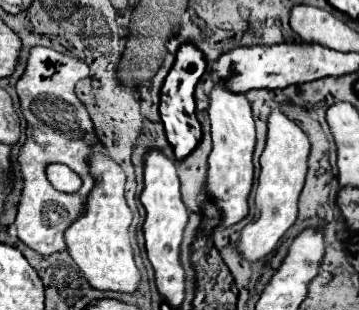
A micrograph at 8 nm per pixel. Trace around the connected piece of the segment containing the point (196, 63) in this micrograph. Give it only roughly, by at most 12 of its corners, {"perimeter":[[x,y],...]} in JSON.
{"perimeter":[[183,43],[163,83],[159,113],[177,159],[201,139],[195,87],[207,59]]}

